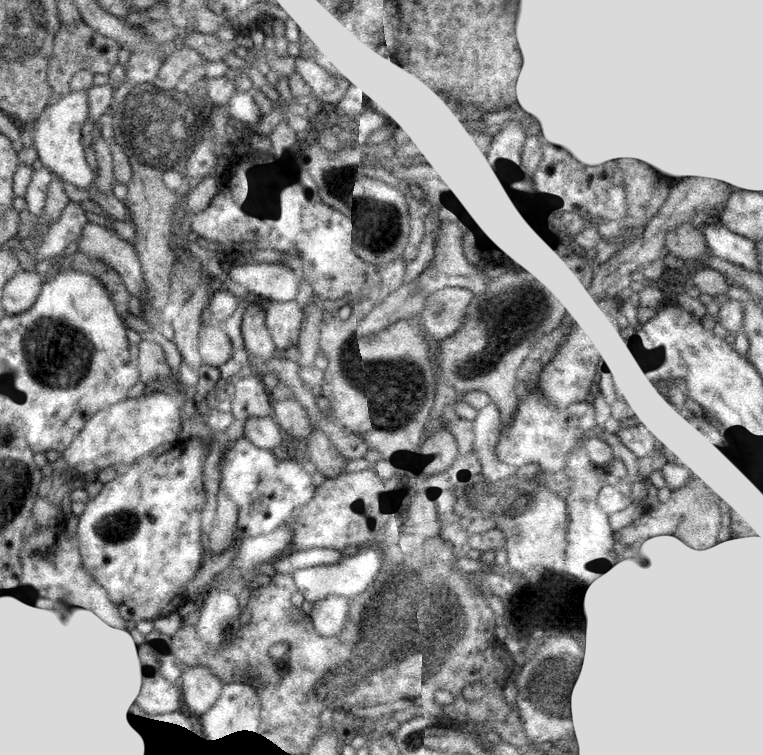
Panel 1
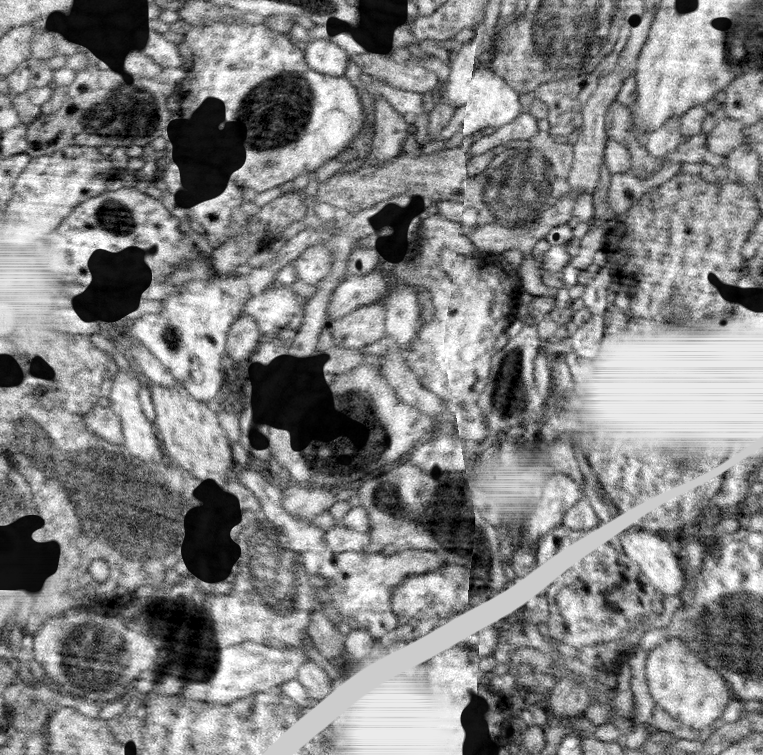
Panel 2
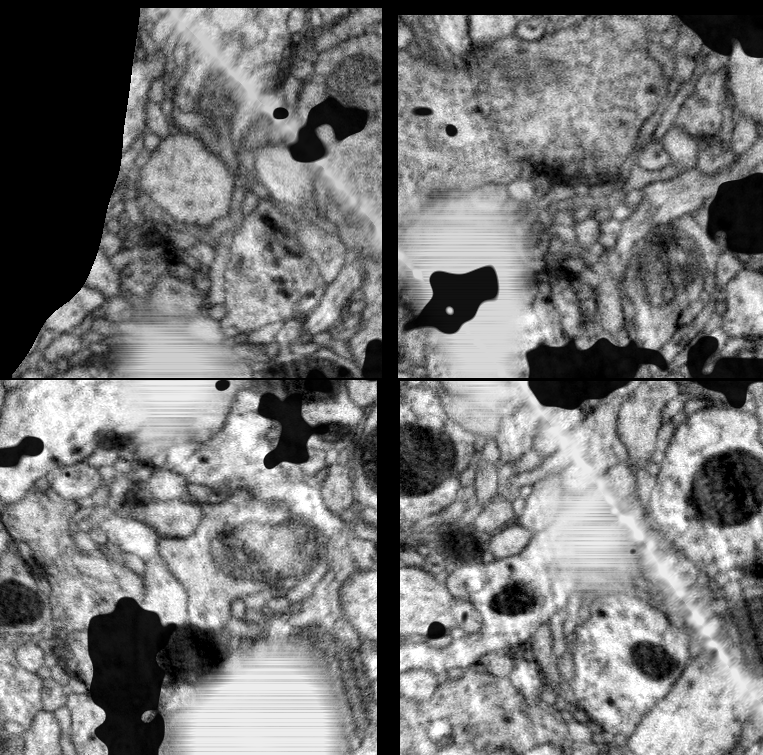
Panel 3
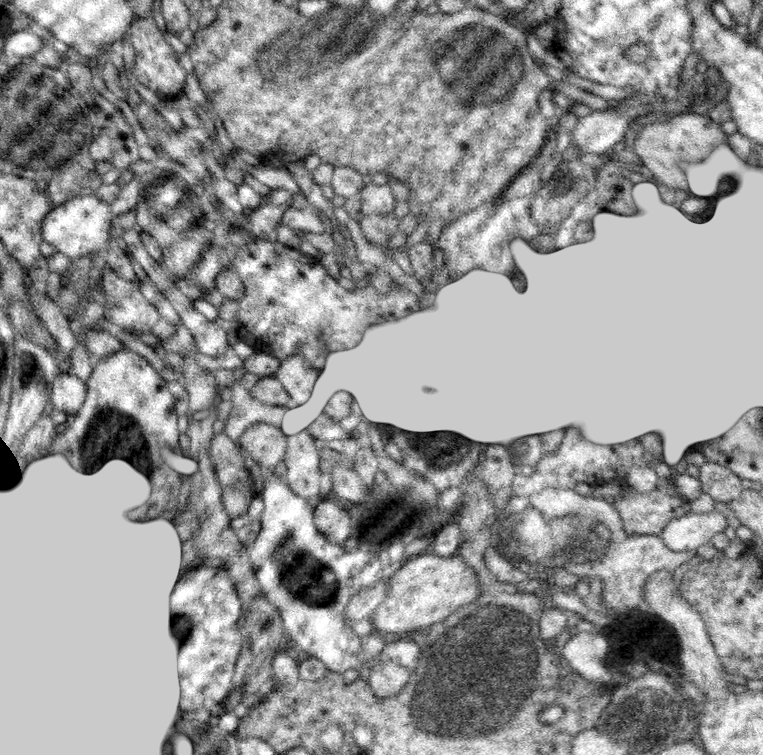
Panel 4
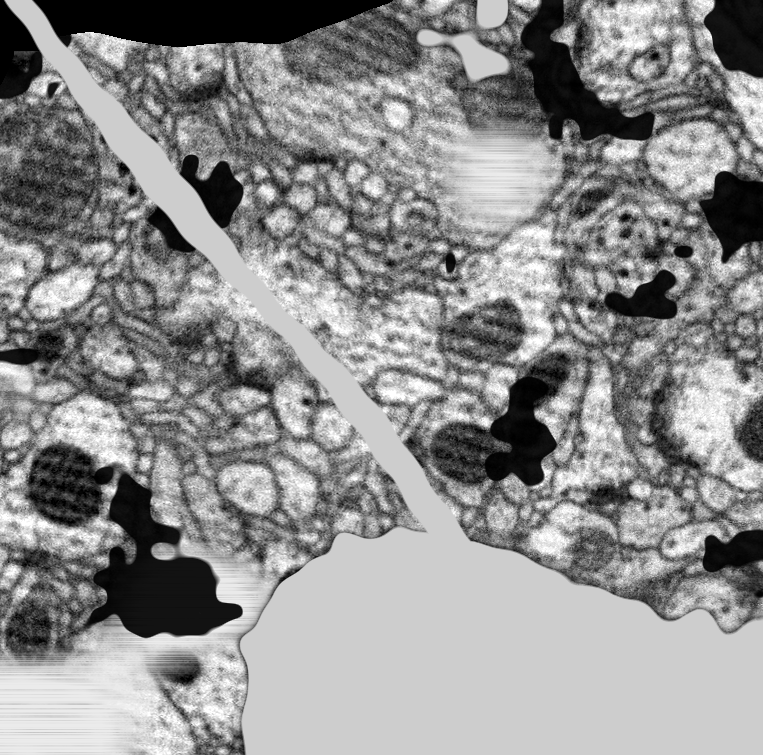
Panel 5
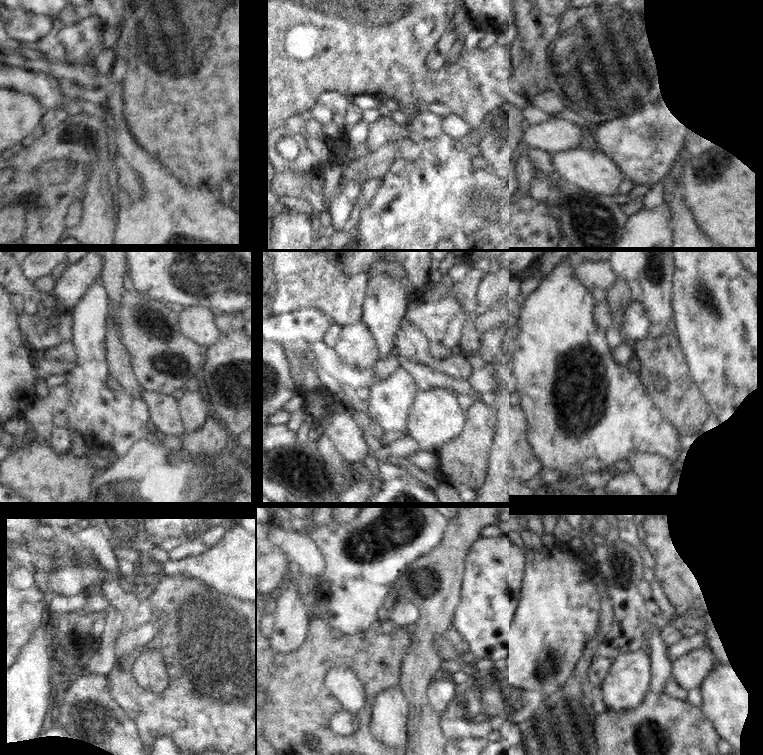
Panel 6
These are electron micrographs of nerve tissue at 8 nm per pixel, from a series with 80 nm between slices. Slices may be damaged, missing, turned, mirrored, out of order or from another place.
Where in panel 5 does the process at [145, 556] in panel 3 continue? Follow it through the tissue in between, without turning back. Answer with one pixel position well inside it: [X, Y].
[685, 541]

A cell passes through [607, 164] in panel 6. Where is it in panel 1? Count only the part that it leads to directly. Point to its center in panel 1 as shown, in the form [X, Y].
[58, 131]

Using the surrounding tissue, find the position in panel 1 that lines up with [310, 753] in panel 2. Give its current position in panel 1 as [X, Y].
[667, 530]

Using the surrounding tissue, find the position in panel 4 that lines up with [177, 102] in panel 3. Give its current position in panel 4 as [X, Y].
[701, 89]

